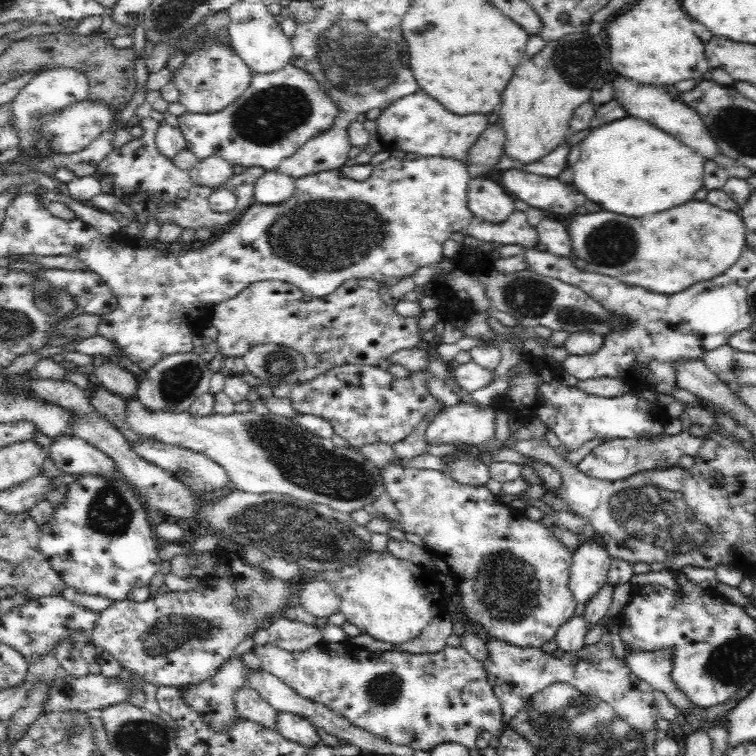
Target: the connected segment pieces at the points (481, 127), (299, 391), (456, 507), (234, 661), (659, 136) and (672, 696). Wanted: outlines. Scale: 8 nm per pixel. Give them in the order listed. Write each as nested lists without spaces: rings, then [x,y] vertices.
[[[422,89],[395,100],[377,117],[377,137],[385,151],[404,155],[414,153],[418,157],[441,157],[468,161],[468,154],[474,143],[488,128],[484,114],[458,115],[448,110],[438,100]]]
[[[345,364],[339,367],[332,367],[330,370],[312,378],[312,380],[298,382],[286,396],[292,403],[292,409],[299,415],[320,416],[327,420],[334,429],[335,434],[341,436],[348,447],[359,449],[364,444],[372,442],[385,442],[386,444],[396,444],[404,440],[409,434],[414,432],[414,428],[426,418],[426,416],[438,416],[447,407],[432,395],[426,387],[424,373],[413,372],[408,377],[397,378],[386,370],[382,365],[361,365]]]
[[[394,462],[384,464],[384,468],[378,468],[382,481],[384,481],[384,492],[388,492],[392,502],[394,502],[399,512],[400,529],[403,532],[412,532],[418,534],[424,540],[425,548],[433,555],[442,556],[448,564],[450,574],[454,577],[456,582],[456,592],[461,596],[463,607],[469,616],[469,622],[474,624],[481,630],[485,637],[492,637],[492,639],[500,640],[502,643],[510,644],[514,647],[521,648],[541,648],[550,640],[554,639],[556,632],[575,616],[576,601],[568,588],[569,583],[569,568],[573,561],[573,553],[568,550],[564,543],[560,542],[558,538],[552,533],[552,529],[542,524],[540,521],[532,521],[524,515],[524,510],[516,510],[509,505],[498,501],[496,496],[482,484],[480,486],[464,486],[458,484],[455,480],[448,478],[445,473],[433,469],[416,469],[414,467],[402,466]]]
[[[234,654],[234,656],[225,660],[221,665],[219,672],[209,680],[204,680],[198,685],[189,685],[182,687],[182,701],[186,701],[188,706],[192,707],[194,711],[198,712],[198,717],[202,717],[212,729],[218,731],[227,731],[231,724],[240,717],[233,700],[235,698],[235,690],[248,686],[248,670],[244,666],[241,656]]]
[[[634,116],[614,120],[610,124],[604,124],[602,128],[594,128],[586,136],[586,140],[581,141],[579,149],[580,159],[573,166],[574,187],[588,200],[592,200],[592,203],[600,204],[602,210],[608,212],[642,218],[646,214],[656,214],[692,200],[694,194],[704,186],[702,170],[706,159],[654,124]]]
[[[626,649],[626,664],[633,676],[639,677],[652,689],[665,694],[679,712],[688,712],[694,708],[694,705],[688,699],[688,695],[684,695],[672,680],[672,655],[673,652],[669,650],[642,653]]]

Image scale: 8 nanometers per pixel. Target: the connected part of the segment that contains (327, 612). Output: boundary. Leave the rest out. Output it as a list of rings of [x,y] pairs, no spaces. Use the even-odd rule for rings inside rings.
[[[323,580],[307,581],[301,584],[293,603],[299,605],[312,617],[324,618],[340,612],[337,592]]]

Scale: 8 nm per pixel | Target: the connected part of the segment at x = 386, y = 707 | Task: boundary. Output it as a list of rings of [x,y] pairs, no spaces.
[[[266,641],[263,644],[258,643],[257,647],[253,650],[253,653],[260,659],[260,663],[262,663],[261,670],[264,670],[268,674],[272,674],[280,682],[284,682],[290,689],[294,690],[298,696],[315,703],[323,704],[330,710],[347,718],[350,724],[363,728],[379,738],[382,738],[384,741],[404,748],[409,747],[414,750],[416,754],[418,754],[420,750],[430,752],[434,750],[436,746],[450,742],[461,745],[472,751],[476,748],[477,738],[483,730],[490,732],[493,738],[498,738],[498,736],[502,734],[503,716],[500,701],[494,694],[492,686],[489,684],[484,664],[480,663],[479,660],[476,660],[476,657],[473,657],[463,647],[453,648],[452,646],[446,646],[446,648],[440,650],[438,653],[411,654],[400,650],[393,650],[390,652],[370,652],[364,648],[355,646],[349,641],[347,644],[321,641],[318,645],[313,645],[306,651],[287,652],[278,648],[278,646],[271,644],[271,642]]]

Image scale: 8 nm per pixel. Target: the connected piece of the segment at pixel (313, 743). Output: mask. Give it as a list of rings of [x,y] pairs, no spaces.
[[[277,711],[276,729],[279,734],[308,749],[321,748],[321,739],[308,719],[290,712]]]

